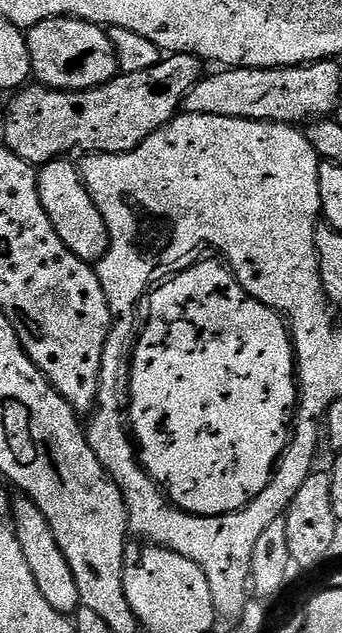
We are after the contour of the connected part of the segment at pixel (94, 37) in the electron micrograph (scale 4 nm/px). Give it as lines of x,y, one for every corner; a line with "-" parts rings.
50,18
26,31
34,81
50,90
92,90
120,74
107,30
80,18

